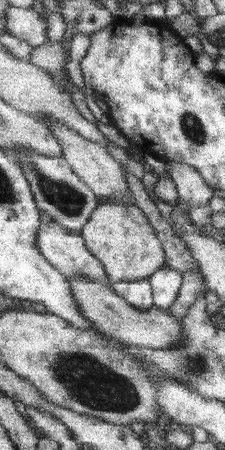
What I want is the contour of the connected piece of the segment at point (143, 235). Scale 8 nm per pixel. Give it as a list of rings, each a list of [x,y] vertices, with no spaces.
[[[100,204],[83,227],[81,236],[87,248],[105,267],[111,283],[149,279],[165,264],[161,241],[144,210],[135,205]]]

